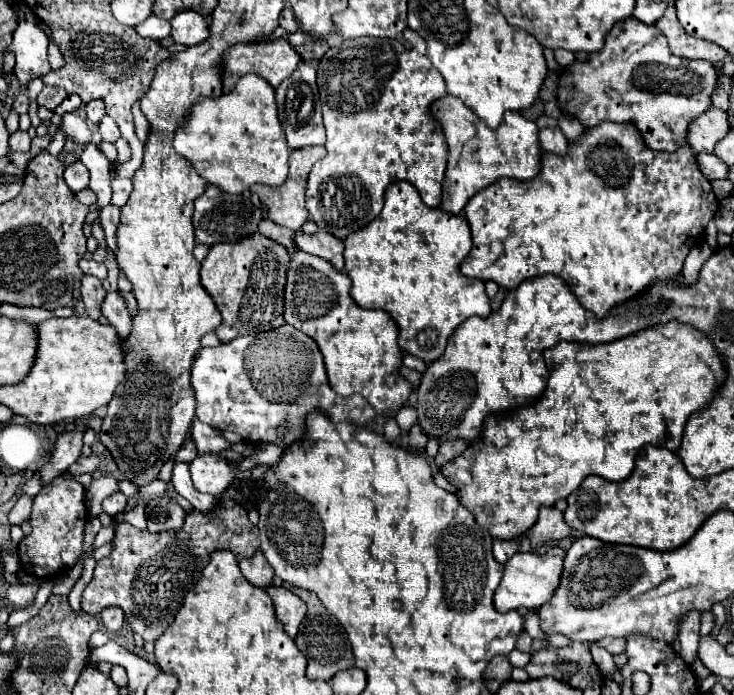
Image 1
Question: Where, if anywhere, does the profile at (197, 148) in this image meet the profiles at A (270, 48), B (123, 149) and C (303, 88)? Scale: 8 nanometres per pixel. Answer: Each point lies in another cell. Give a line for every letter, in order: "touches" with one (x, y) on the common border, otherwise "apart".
A: touches (251, 73)
B: apart
C: touches (279, 120)

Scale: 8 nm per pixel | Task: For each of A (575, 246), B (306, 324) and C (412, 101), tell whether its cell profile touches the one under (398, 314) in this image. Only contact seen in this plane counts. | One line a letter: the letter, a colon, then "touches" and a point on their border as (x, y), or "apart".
A: touches (468, 253)
B: touches (374, 308)
C: touches (383, 203)

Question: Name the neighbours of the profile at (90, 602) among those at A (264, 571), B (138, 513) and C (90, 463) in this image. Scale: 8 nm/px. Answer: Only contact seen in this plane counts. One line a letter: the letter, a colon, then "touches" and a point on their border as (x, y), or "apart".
A: touches (249, 557)
B: touches (132, 524)
C: apart

